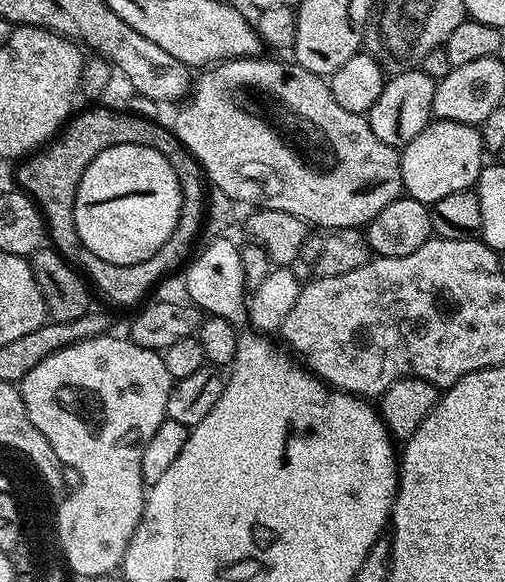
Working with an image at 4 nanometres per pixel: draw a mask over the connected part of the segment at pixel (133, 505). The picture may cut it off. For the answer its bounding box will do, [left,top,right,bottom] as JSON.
[18,332,174,546]

